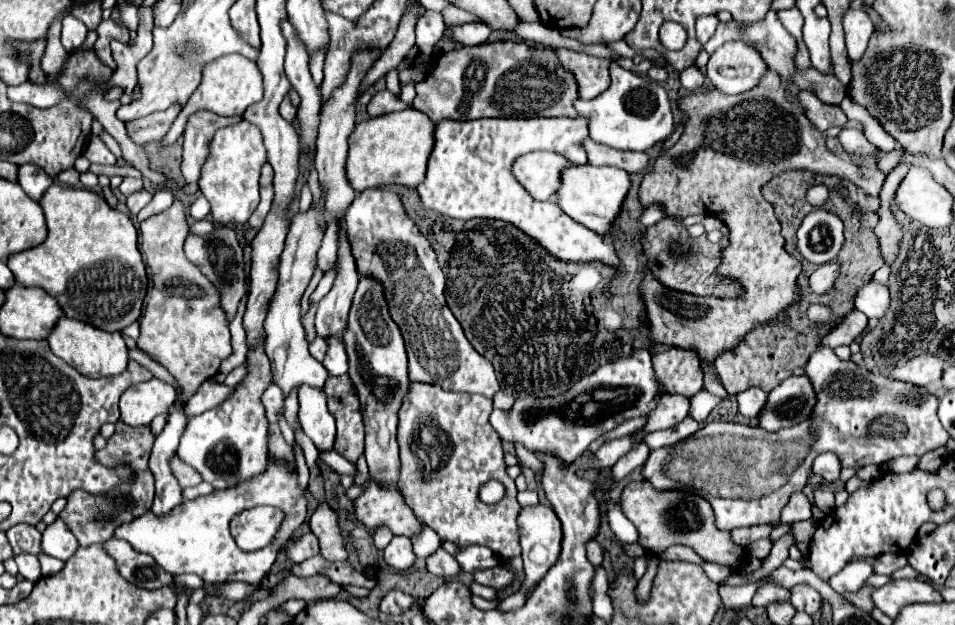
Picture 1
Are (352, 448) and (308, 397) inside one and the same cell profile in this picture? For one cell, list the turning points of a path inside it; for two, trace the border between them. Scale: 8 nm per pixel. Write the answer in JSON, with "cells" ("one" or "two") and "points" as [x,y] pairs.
{"cells":"two","points":[[322,389],[326,396],[327,408],[329,409],[329,412],[333,415],[333,418],[336,422],[336,438],[334,451]]}

